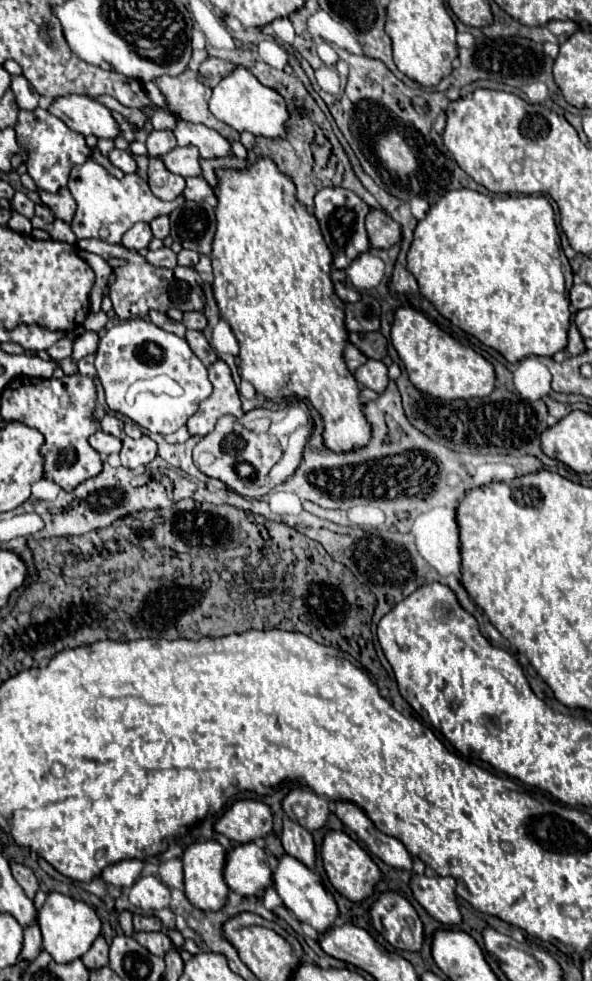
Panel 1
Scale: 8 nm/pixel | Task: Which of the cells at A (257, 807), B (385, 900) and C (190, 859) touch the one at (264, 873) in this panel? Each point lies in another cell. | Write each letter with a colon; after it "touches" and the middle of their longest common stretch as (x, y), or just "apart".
A: touches (243, 842)
B: apart
C: touches (222, 872)

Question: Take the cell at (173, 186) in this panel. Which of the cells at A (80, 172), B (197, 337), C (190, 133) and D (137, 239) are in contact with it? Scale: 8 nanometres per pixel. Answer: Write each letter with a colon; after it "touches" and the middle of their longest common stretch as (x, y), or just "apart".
A: touches (159, 197)
B: apart
C: apart
D: apart

